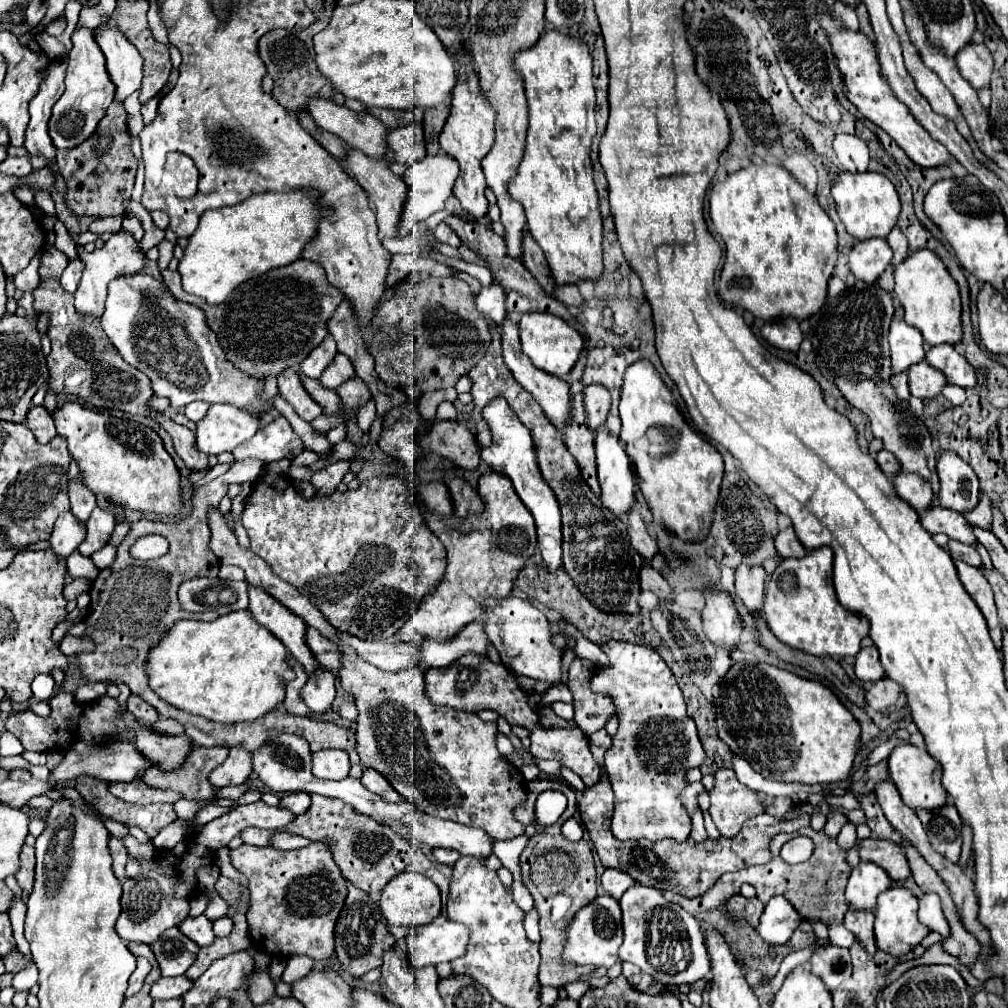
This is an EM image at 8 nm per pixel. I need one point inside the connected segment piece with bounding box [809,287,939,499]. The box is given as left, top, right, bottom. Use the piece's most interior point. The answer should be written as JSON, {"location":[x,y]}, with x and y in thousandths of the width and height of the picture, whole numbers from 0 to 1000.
{"location":[851,360]}

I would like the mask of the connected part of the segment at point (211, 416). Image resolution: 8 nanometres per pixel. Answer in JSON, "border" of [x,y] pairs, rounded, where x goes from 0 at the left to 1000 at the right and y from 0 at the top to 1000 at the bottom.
{"border":[[[209,402],[205,412],[195,420],[195,443],[205,451],[217,451],[221,447],[231,447],[237,439],[249,436],[259,424],[259,414],[249,412],[243,406],[231,402]]]}

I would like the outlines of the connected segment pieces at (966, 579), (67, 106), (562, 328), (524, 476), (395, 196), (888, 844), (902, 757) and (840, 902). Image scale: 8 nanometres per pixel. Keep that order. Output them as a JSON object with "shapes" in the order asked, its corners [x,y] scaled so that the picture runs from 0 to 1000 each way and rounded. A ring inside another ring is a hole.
{"shapes":[[[[947,557],[947,563],[949,563],[949,568],[951,568],[955,582],[959,584],[959,588],[965,592],[965,596],[969,598],[969,602],[977,610],[987,642],[993,644],[993,618],[991,618],[991,612],[989,612],[987,596],[985,596],[985,586],[981,582],[975,566],[971,563],[963,563],[955,557]]],[[[78,29],[72,33],[70,41],[72,49],[68,51],[64,92],[55,102],[49,120],[49,134],[57,148],[72,148],[78,142],[86,140],[114,96],[114,84],[110,84],[110,78],[104,68],[104,57],[92,39],[92,31]]],[[[521,311],[515,318],[515,330],[517,330],[519,350],[527,356],[527,360],[533,366],[543,368],[553,374],[559,374],[561,370],[568,366],[568,362],[574,356],[576,346],[580,344],[578,332],[566,322],[563,322],[557,314],[551,314],[547,311]]],[[[499,396],[487,398],[479,406],[479,414],[487,424],[489,439],[487,439],[487,443],[477,445],[477,453],[481,455],[481,459],[485,463],[489,463],[491,467],[495,467],[495,469],[499,469],[507,475],[507,479],[511,483],[511,489],[515,491],[515,495],[521,499],[521,503],[531,513],[533,543],[537,547],[537,553],[543,559],[545,566],[553,566],[555,561],[557,561],[557,509],[555,509],[555,499],[553,499],[549,487],[545,485],[545,481],[541,479],[537,467],[535,467],[533,449],[531,449],[531,443],[529,443],[527,430],[515,418],[515,414],[507,408],[507,404],[503,400],[499,400]]],[[[356,148],[344,150],[342,164],[344,164],[344,170],[348,172],[348,176],[364,189],[366,199],[368,199],[372,213],[374,213],[374,223],[376,223],[378,235],[390,235],[392,225],[396,221],[398,207],[400,207],[400,199],[402,199],[402,193],[404,193],[404,182],[400,182],[398,174],[388,170],[386,158],[368,158],[368,156],[360,154],[360,150],[356,150]]],[[[856,832],[852,846],[854,846],[854,852],[866,854],[868,858],[876,860],[886,874],[898,874],[904,868],[898,844],[886,834]]],[[[904,737],[890,739],[884,745],[880,757],[882,757],[882,771],[886,773],[896,795],[902,801],[906,801],[906,803],[910,803],[910,801],[928,803],[928,801],[934,801],[939,797],[939,785],[934,779],[934,765],[936,763],[916,741],[908,741]]],[[[797,820],[785,828],[769,828],[769,832],[765,834],[765,852],[757,858],[747,858],[729,866],[721,866],[716,868],[715,872],[695,890],[689,892],[682,892],[676,890],[672,886],[660,886],[664,892],[668,892],[670,896],[676,896],[686,908],[691,908],[695,904],[703,904],[703,902],[711,902],[715,896],[715,888],[720,886],[720,894],[729,887],[734,886],[737,876],[743,876],[751,882],[751,892],[753,894],[763,894],[765,888],[777,888],[783,896],[787,896],[787,900],[793,904],[795,912],[805,914],[805,916],[816,916],[816,918],[830,918],[836,916],[836,908],[840,906],[840,892],[838,892],[838,878],[840,878],[840,870],[844,866],[844,860],[840,856],[840,844],[832,840],[830,832],[824,832],[818,828],[818,824],[809,824],[805,820]],[[791,828],[801,828],[807,832],[809,836],[809,844],[805,848],[803,854],[793,856],[793,858],[783,858],[773,850],[775,838],[785,834]]]]}

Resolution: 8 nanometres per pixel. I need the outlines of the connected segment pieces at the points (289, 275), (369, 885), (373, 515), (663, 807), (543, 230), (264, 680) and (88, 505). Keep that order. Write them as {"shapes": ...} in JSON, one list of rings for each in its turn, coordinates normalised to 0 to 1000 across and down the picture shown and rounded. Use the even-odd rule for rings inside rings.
{"shapes":[[[[297,257],[241,281],[241,285],[235,285],[231,293],[217,303],[207,303],[201,301],[201,297],[193,297],[193,293],[186,293],[176,269],[164,267],[160,273],[174,297],[203,309],[207,324],[213,328],[225,356],[253,374],[275,374],[285,364],[297,364],[301,356],[320,340],[324,334],[324,318],[340,299],[340,293],[324,281],[322,267],[305,257]]],[[[309,789],[309,801],[305,807],[295,809],[293,816],[285,820],[285,824],[305,830],[309,834],[320,834],[330,846],[332,856],[336,858],[340,870],[348,874],[358,884],[372,888],[378,886],[380,880],[390,872],[390,868],[398,868],[408,852],[412,850],[412,842],[408,836],[388,824],[382,818],[376,818],[364,809],[356,809],[348,799],[320,789]]],[[[261,467],[243,495],[241,523],[249,535],[249,547],[263,555],[273,570],[289,578],[299,590],[305,590],[330,622],[364,636],[388,636],[441,568],[441,543],[426,527],[422,513],[406,499],[406,493],[408,483],[402,475],[374,471],[360,477],[354,487],[303,495],[281,469]]],[[[606,636],[596,644],[604,660],[590,662],[586,686],[604,689],[614,713],[614,723],[600,747],[600,765],[610,787],[606,826],[614,834],[654,834],[660,830],[678,834],[686,826],[686,813],[674,789],[684,779],[682,767],[695,761],[701,747],[680,703],[672,674],[646,642]]],[[[553,29],[537,33],[531,45],[513,51],[509,55],[509,68],[521,82],[521,94],[525,102],[525,130],[521,142],[521,154],[513,168],[513,174],[505,182],[505,193],[521,207],[523,225],[529,237],[541,251],[547,273],[553,283],[572,281],[574,277],[594,277],[598,269],[596,259],[596,209],[594,195],[588,182],[586,164],[586,140],[592,132],[590,122],[590,84],[588,64],[580,41],[561,35]]],[[[243,604],[219,610],[213,616],[176,616],[158,640],[150,644],[146,652],[146,670],[150,684],[172,701],[215,717],[237,717],[257,713],[281,697],[283,682],[293,672],[285,654],[285,642],[281,642],[269,626],[257,622]]],[[[80,469],[68,477],[68,495],[70,495],[70,509],[80,519],[84,519],[88,515],[92,503],[96,501],[96,493],[90,489],[90,485],[86,485]]]]}

